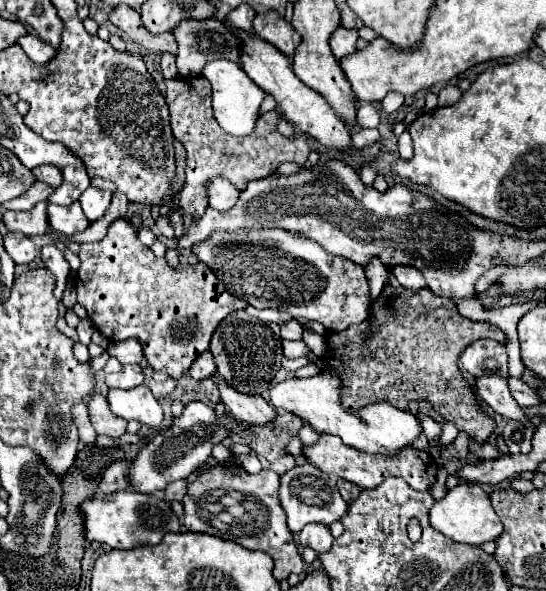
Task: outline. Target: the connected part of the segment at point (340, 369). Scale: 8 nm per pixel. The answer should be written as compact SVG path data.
M390 272L380 296L370 304L368 320L364 320L364 324L354 324L344 332L326 334L326 352L322 356L322 362L326 364L328 372L340 378L340 402L344 404L344 408L348 408L348 412L358 412L362 406L374 402L388 402L400 410L408 410L408 402L426 400L446 422L452 422L460 432L466 432L470 440L486 442L488 436L494 432L494 420L478 408L470 384L462 378L458 368L460 352L472 340L478 338L492 338L506 344L506 334L498 326L488 322L472 322L464 318L458 312L454 300L436 296L428 288L420 292L410 292L402 288Z

